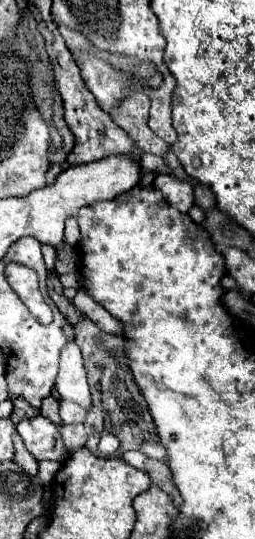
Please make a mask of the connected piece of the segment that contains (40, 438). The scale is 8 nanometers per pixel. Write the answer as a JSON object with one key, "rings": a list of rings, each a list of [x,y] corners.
{"rings":[[[44,416],[22,420],[16,426],[16,430],[22,436],[28,452],[36,458],[36,462],[64,460],[64,444],[60,440],[60,430],[56,424],[52,424]]]}

